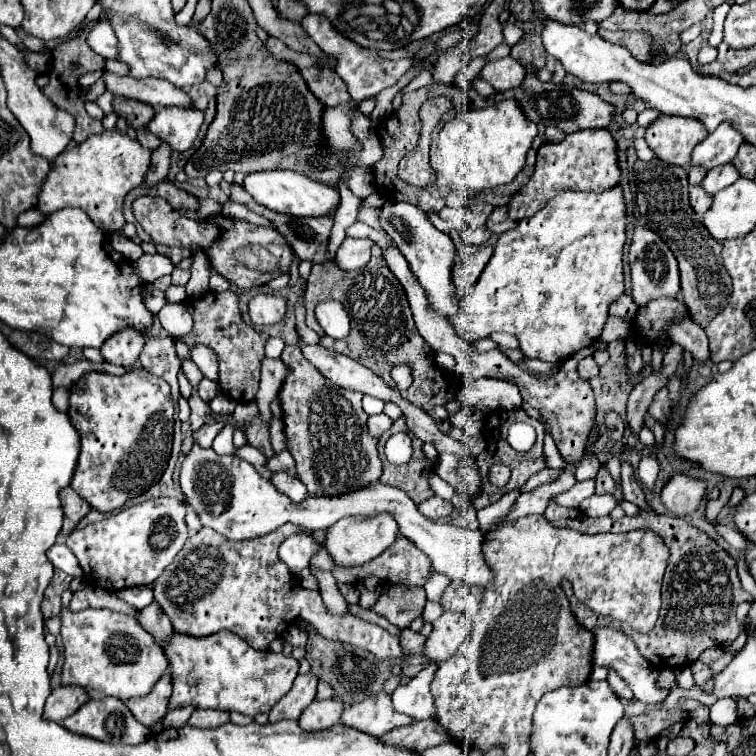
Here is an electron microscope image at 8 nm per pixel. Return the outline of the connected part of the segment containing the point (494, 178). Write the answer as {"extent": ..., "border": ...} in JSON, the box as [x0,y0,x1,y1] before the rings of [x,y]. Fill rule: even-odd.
{"extent":[438,98,536,192],"border":[[[512,98],[494,102],[478,112],[460,112],[438,134],[438,170],[450,184],[458,186],[460,182],[460,188],[472,188],[474,192],[506,184],[522,170],[536,134],[536,124],[520,114],[520,106]]]}

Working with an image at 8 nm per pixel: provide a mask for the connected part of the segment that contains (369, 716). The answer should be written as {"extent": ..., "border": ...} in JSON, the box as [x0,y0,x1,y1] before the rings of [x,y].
{"extent":[342,690,414,736],"border":[[[384,690],[360,704],[348,706],[342,714],[342,724],[368,732],[372,736],[384,736],[388,730],[408,726],[410,722],[414,722],[414,718],[396,712],[390,694],[384,694]]]}

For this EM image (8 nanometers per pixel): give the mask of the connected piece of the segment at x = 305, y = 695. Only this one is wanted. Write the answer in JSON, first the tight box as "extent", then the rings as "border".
{"extent":[270,674,318,722],"border":[[[300,674],[296,680],[294,680],[294,686],[292,690],[278,700],[278,704],[270,710],[270,722],[276,722],[276,720],[298,720],[300,714],[306,710],[306,706],[314,700],[316,696],[316,684],[318,684],[318,678],[314,674]]]}

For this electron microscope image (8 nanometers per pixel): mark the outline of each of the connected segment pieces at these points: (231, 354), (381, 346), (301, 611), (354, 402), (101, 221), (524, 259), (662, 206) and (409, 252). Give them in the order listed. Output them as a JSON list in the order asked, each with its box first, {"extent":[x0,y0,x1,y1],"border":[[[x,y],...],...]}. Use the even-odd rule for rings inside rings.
[{"extent":[188,290,270,402],"border":[[[232,290],[208,292],[200,300],[188,300],[188,312],[194,318],[194,328],[188,340],[206,344],[218,354],[222,392],[234,398],[236,402],[256,400],[260,382],[260,360],[264,358],[264,344],[270,336],[266,332],[256,332],[242,320],[238,296]]]},{"extent":[304,244,464,416],"border":[[[376,244],[372,246],[370,262],[354,272],[344,272],[336,264],[314,264],[310,278],[308,278],[304,302],[306,302],[308,328],[322,334],[320,346],[324,346],[332,352],[340,352],[344,356],[350,356],[352,360],[368,366],[390,388],[394,388],[394,380],[390,378],[392,368],[396,364],[408,364],[414,370],[414,382],[406,392],[401,393],[401,396],[408,402],[412,402],[414,406],[420,406],[424,412],[430,412],[436,406],[444,406],[446,412],[452,416],[464,408],[462,402],[454,400],[448,394],[452,376],[448,376],[448,374],[444,376],[444,372],[440,372],[440,368],[436,366],[434,350],[420,338],[420,334],[414,326],[414,318],[412,318],[412,310],[408,304],[406,292],[404,292],[402,284],[398,282],[398,278],[386,266],[382,252]],[[324,300],[336,300],[348,312],[348,316],[352,320],[352,332],[348,334],[348,338],[334,340],[330,336],[324,336],[324,330],[314,316],[314,308]],[[440,376],[446,378],[446,390],[442,390],[442,394],[438,388],[438,380],[442,380]]]},{"extent":[154,526,406,658],"border":[[[280,526],[264,538],[228,542],[228,538],[216,534],[212,528],[202,528],[190,536],[176,554],[176,560],[154,582],[154,598],[170,618],[176,632],[192,636],[208,636],[218,630],[230,630],[244,638],[256,650],[268,650],[274,638],[280,638],[284,630],[296,620],[304,618],[322,636],[354,644],[372,652],[378,658],[406,658],[396,636],[388,634],[376,624],[368,624],[358,616],[332,616],[322,604],[320,592],[302,588],[288,566],[278,558],[278,546],[294,532],[312,534],[298,526]]]},{"extent":[280,346,382,496],"border":[[[286,346],[282,352],[282,360],[292,368],[288,378],[284,380],[280,400],[284,410],[284,432],[288,438],[290,454],[296,460],[296,470],[300,480],[306,484],[308,494],[312,496],[336,496],[344,492],[352,492],[364,488],[368,482],[374,482],[382,474],[382,462],[376,452],[376,438],[368,434],[366,418],[368,414],[362,410],[362,394],[344,390],[326,380],[308,360],[304,360],[298,346]],[[344,480],[344,488],[334,488],[336,482]]]},{"extent":[38,128,150,234],"border":[[[118,128],[90,136],[86,142],[78,144],[70,152],[62,152],[54,160],[56,168],[48,172],[44,188],[38,196],[38,210],[52,214],[70,206],[82,208],[98,228],[110,234],[124,226],[124,196],[144,182],[150,168],[150,156],[150,150],[142,148],[138,140],[122,134]]]},{"extent":[452,186,626,362],"border":[[[620,186],[604,192],[558,194],[540,212],[522,218],[516,228],[500,234],[484,274],[474,290],[460,300],[460,312],[452,318],[456,334],[472,342],[492,332],[508,332],[518,338],[524,356],[546,362],[564,360],[592,346],[602,334],[610,304],[624,294],[622,250],[626,244],[626,224],[626,202]]]},{"extent":[634,158,732,326],"border":[[[658,158],[650,162],[638,160],[634,166],[636,172],[636,200],[638,210],[646,218],[646,226],[660,234],[668,244],[680,264],[680,282],[684,304],[690,312],[690,318],[698,326],[706,326],[726,304],[732,294],[730,274],[724,270],[720,250],[722,244],[716,242],[706,226],[698,220],[688,198],[688,170],[682,166],[670,166]]]},{"extent":[380,202,458,320],"border":[[[386,202],[382,208],[382,214],[380,214],[380,220],[384,224],[382,228],[394,240],[394,244],[398,246],[402,256],[408,260],[412,274],[424,288],[428,302],[430,302],[430,310],[438,312],[446,320],[450,320],[452,314],[458,310],[458,298],[456,298],[454,282],[452,282],[452,266],[454,266],[456,248],[454,248],[454,242],[450,240],[450,236],[440,232],[422,210],[418,210],[412,204],[406,204],[406,202],[402,202],[402,204]]]}]

